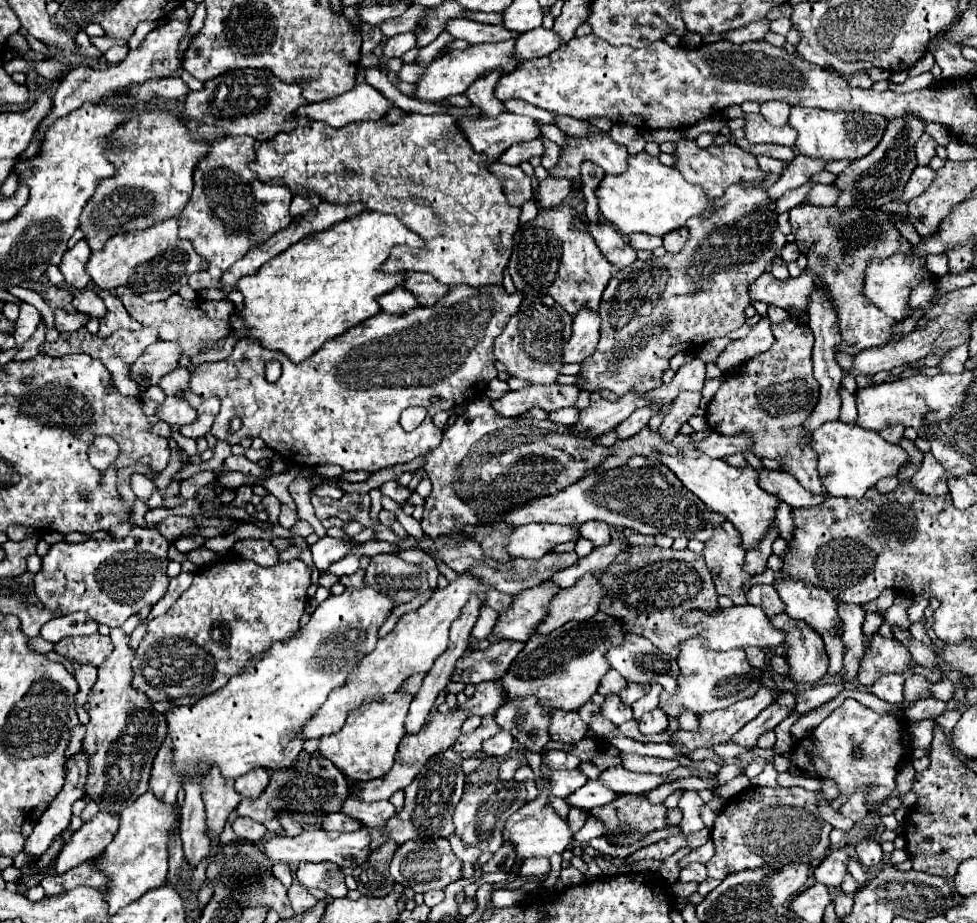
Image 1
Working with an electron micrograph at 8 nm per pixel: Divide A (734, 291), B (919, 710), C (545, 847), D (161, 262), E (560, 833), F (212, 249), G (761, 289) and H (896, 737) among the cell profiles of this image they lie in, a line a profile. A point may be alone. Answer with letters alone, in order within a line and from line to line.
A
B
C E
D
F
G
H

